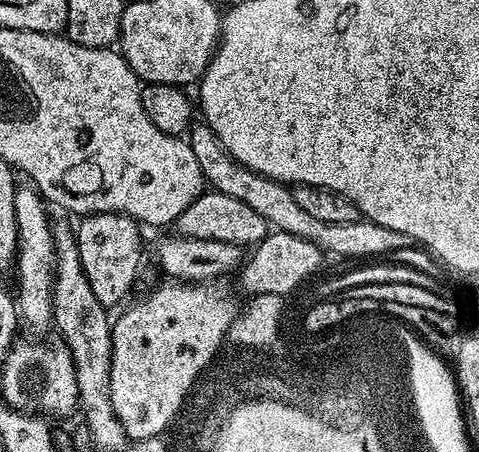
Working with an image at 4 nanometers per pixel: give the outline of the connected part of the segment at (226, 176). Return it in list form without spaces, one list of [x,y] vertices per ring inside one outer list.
[[[205,122],[192,123],[189,129],[189,143],[193,155],[197,157],[197,166],[201,166],[204,181],[214,191],[229,194],[229,198],[237,198],[241,202],[245,202],[245,206],[257,210],[257,214],[261,214],[261,218],[265,218],[268,226],[276,232],[288,232],[297,238],[305,238],[316,244],[324,253],[330,254],[332,252],[335,256],[377,256],[373,258],[383,258],[386,257],[383,256],[386,252],[395,252],[398,248],[408,247],[409,241],[405,234],[401,234],[397,230],[389,230],[385,226],[375,224],[366,218],[360,218],[357,222],[344,222],[342,226],[338,222],[321,222],[318,218],[312,218],[305,210],[301,210],[301,206],[297,206],[297,202],[293,202],[293,194],[288,185],[277,182],[273,178],[265,178],[261,174],[249,170],[249,166],[237,162],[233,158],[233,154],[229,154],[229,150],[225,150],[225,146],[221,146],[217,134],[213,134],[213,130]]]

